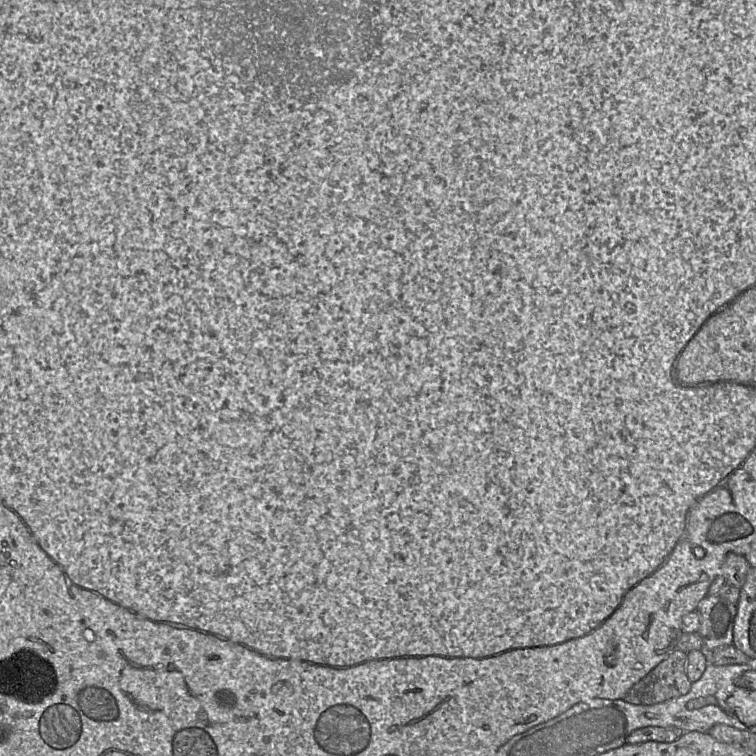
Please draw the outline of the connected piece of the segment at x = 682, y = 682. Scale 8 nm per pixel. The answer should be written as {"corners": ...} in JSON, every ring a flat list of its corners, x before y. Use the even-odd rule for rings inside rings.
{"corners":[[673,651,622,698,635,705,654,705,689,692,692,682,686,674,687,654]]}

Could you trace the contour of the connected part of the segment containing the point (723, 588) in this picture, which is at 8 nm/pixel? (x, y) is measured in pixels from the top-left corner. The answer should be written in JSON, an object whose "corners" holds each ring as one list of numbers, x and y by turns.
{"corners":[[729,553,720,573,710,585,708,595,718,596,737,606,749,568,744,555]]}

